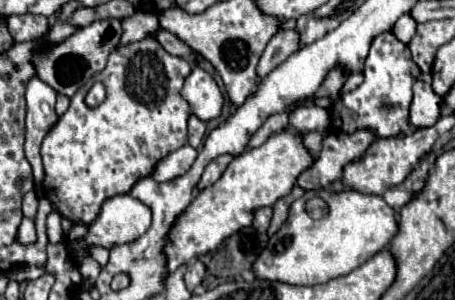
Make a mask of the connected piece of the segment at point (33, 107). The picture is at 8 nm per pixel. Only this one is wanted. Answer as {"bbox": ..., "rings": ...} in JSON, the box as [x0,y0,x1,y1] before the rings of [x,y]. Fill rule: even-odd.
{"bbox":[25,76,57,188],"rings":[[[33,76],[27,84],[27,140],[25,140],[25,156],[29,164],[33,166],[35,184],[41,188],[45,170],[41,160],[41,142],[47,136],[47,132],[55,126],[57,114],[55,114],[55,98],[57,92]]]}

